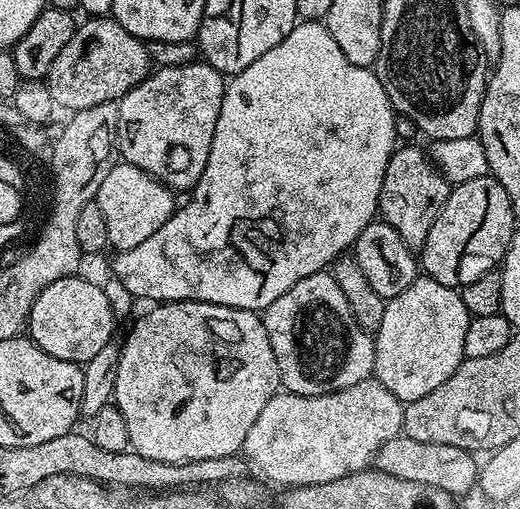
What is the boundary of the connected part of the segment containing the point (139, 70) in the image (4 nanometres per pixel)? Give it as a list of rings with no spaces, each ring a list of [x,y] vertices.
[[[91,17],[76,26],[73,37],[69,37],[65,49],[61,49],[57,61],[53,61],[53,69],[49,69],[45,80],[49,93],[53,97],[56,108],[74,113],[81,109],[93,109],[93,105],[105,105],[122,99],[129,89],[133,89],[142,79],[146,79],[153,70],[151,54],[147,51],[144,40],[133,37],[113,17]]]

